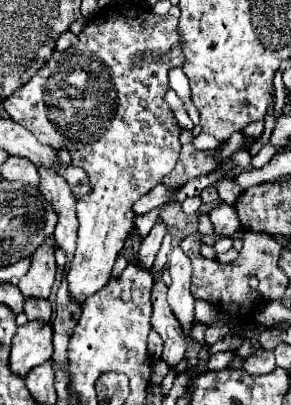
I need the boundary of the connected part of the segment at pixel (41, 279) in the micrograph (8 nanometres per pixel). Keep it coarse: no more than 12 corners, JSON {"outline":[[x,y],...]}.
{"outline":[[45,242],[19,280],[25,298],[47,300],[55,282],[55,254]]}

